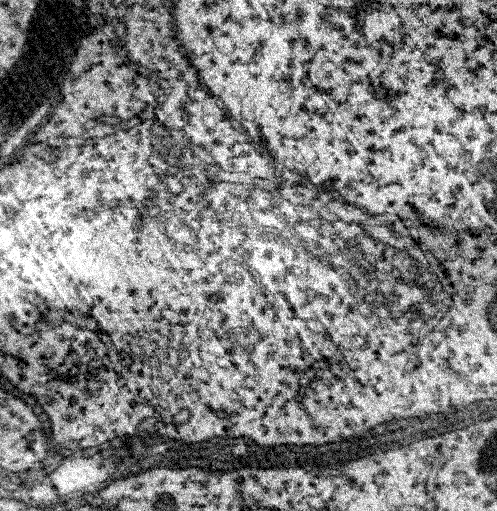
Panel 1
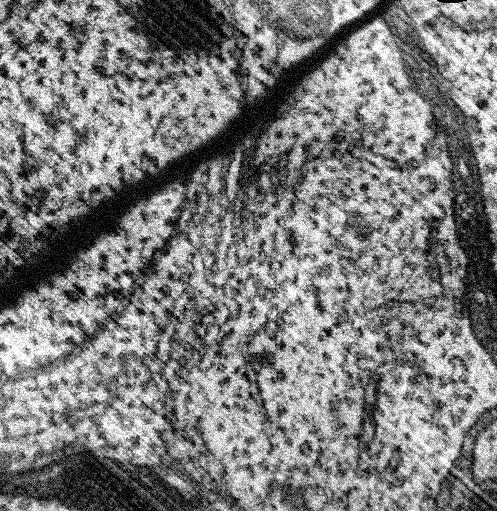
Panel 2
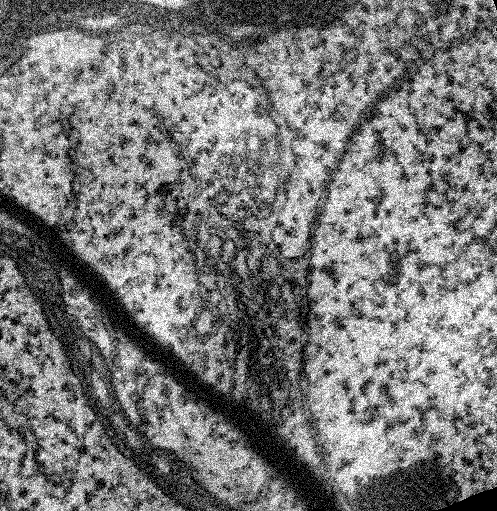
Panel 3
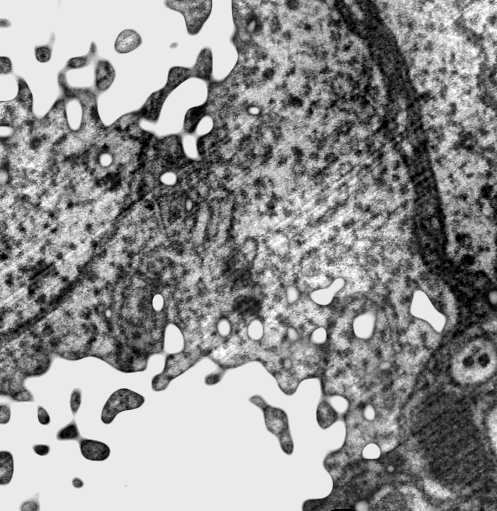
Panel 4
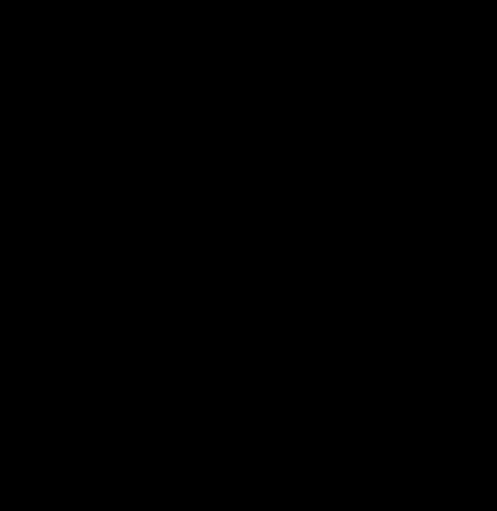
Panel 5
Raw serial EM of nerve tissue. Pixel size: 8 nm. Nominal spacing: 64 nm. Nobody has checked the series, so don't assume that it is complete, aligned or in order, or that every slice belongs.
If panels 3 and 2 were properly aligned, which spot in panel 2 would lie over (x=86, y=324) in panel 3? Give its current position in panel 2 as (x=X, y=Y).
(x=451, y=236)

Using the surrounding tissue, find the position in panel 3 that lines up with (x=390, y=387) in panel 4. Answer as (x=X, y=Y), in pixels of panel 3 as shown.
(x=3, y=149)

